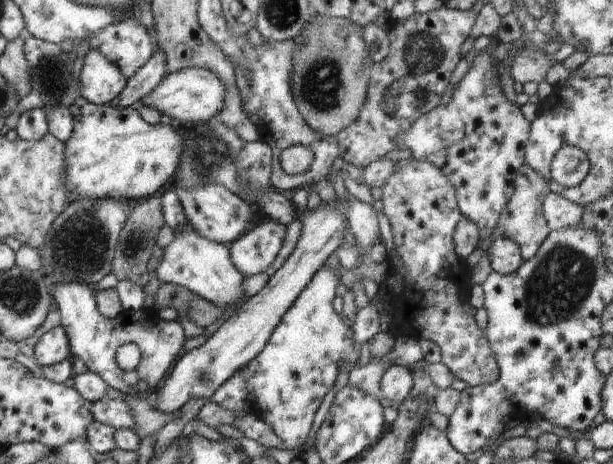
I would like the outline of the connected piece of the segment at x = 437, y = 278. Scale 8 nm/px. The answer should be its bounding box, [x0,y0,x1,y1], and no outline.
[381,158,499,387]

